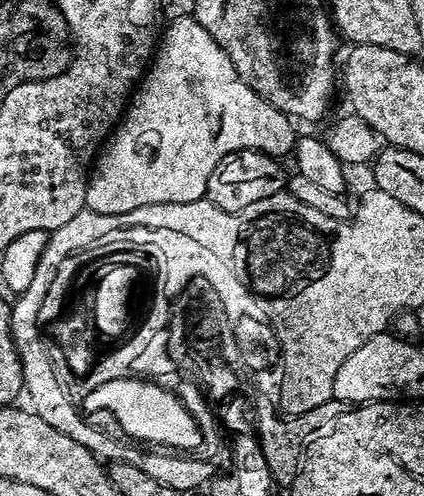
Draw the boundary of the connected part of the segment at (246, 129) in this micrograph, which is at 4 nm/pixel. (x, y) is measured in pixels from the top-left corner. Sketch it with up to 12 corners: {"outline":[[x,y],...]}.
{"outline":[[194,16],[162,30],[86,208],[193,203],[294,150],[292,118]]}

